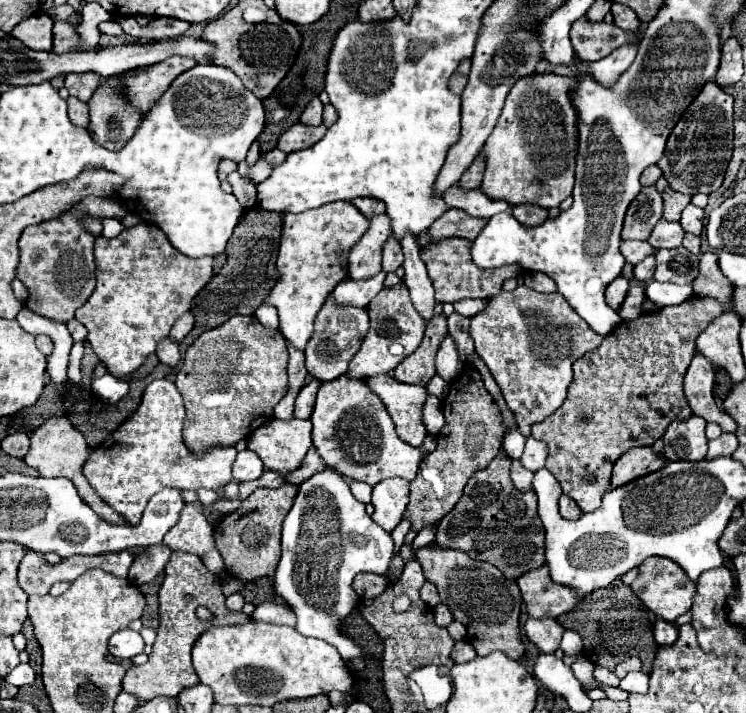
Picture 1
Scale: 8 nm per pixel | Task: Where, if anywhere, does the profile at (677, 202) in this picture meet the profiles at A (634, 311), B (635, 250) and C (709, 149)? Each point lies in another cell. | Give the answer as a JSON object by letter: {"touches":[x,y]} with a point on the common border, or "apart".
{"A":"apart","B":"apart","C":{"touches":[675,189]}}

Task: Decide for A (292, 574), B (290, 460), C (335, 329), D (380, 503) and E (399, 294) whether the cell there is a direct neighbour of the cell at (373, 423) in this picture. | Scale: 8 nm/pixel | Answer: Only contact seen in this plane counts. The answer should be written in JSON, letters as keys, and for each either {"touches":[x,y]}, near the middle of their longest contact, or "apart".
{"A":{"touches":[338,472]},"B":{"touches":[311,431]},"C":{"touches":[334,378]},"D":{"touches":[393,477]},"E":{"touches":[355,377]}}

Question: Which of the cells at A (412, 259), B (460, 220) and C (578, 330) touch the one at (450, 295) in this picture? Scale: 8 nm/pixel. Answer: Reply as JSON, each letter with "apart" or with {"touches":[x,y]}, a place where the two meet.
{"A":{"touches":[426,269]},"B":{"touches":[446,237]},"C":{"touches":[496,294]}}

